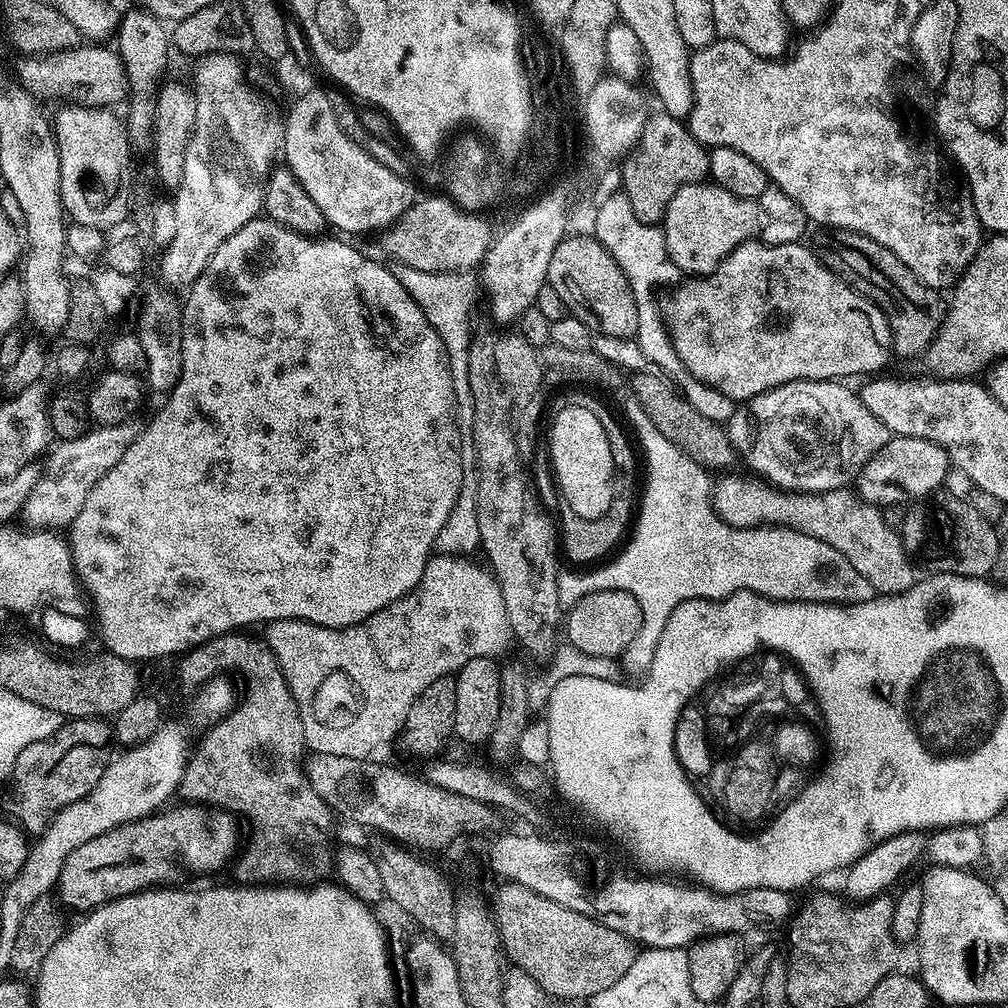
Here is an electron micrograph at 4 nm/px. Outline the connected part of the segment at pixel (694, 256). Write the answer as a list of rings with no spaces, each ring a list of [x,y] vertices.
[[[711,182],[682,186],[662,221],[668,259],[681,273],[692,278],[710,275],[740,244],[753,239],[760,231],[760,206],[757,201],[738,198],[730,190]]]

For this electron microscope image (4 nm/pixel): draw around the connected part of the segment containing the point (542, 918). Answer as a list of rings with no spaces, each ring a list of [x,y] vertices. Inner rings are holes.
[[[504,882],[499,886],[490,907],[500,931],[502,951],[519,971],[530,974],[553,1001],[587,1002],[594,994],[614,986],[634,966],[637,945],[618,930],[610,930],[592,915],[558,906],[558,902],[550,902],[550,898],[542,898],[542,894],[534,894],[534,890],[526,890],[521,884]]]

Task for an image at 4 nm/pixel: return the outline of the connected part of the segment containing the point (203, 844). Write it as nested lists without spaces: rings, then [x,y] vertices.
[[[184,802],[181,808],[165,807],[141,820],[129,824],[120,824],[106,834],[98,834],[90,842],[85,842],[66,858],[60,871],[58,900],[65,909],[77,908],[80,914],[87,914],[94,908],[101,908],[111,900],[129,896],[135,892],[146,892],[150,888],[180,886],[185,883],[184,876],[193,872],[204,876],[207,872],[216,872],[232,860],[236,847],[240,844],[240,828],[236,825],[237,817],[229,811],[216,806],[205,806],[203,803]]]

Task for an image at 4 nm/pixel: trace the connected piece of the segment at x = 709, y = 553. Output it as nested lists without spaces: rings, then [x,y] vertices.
[[[635,398],[629,399],[629,404],[625,406],[624,412],[625,412],[626,415],[628,415],[629,422],[632,423],[633,429],[631,428],[631,431],[634,433],[634,436],[635,436],[634,431],[636,431],[637,437],[635,436],[635,439],[638,441],[638,444],[639,444],[638,439],[640,439],[640,444],[641,444],[642,447],[644,447],[644,454],[643,454],[643,450],[642,450],[643,463],[644,463],[644,460],[645,460],[646,463],[648,463],[648,481],[646,481],[645,484],[644,484],[644,497],[642,497],[641,500],[640,500],[640,510],[639,510],[639,506],[638,506],[638,511],[635,513],[635,516],[634,516],[634,527],[631,529],[630,535],[627,537],[627,540],[626,540],[626,543],[628,542],[628,545],[625,546],[624,553],[622,553],[621,556],[613,555],[611,557],[611,560],[612,559],[613,560],[612,560],[612,565],[610,565],[609,568],[600,568],[602,566],[596,566],[596,567],[593,567],[591,570],[572,570],[572,571],[576,571],[576,572],[561,571],[559,573],[559,576],[558,576],[556,586],[557,586],[558,590],[560,591],[559,600],[561,602],[561,605],[564,605],[564,606],[571,606],[573,604],[576,604],[586,594],[594,594],[598,590],[610,590],[611,588],[613,588],[614,590],[626,590],[630,594],[634,594],[638,598],[638,606],[642,606],[642,626],[638,630],[638,634],[634,638],[634,642],[632,643],[632,645],[630,647],[628,647],[628,650],[627,650],[627,653],[626,653],[626,668],[627,668],[627,671],[629,673],[640,672],[639,674],[644,674],[644,673],[647,673],[649,666],[651,666],[652,663],[654,662],[654,650],[656,649],[656,647],[658,646],[658,642],[662,638],[662,630],[666,626],[666,618],[670,618],[670,614],[672,613],[672,611],[675,608],[677,608],[682,602],[686,602],[687,600],[722,600],[722,599],[724,599],[725,596],[729,596],[730,594],[734,594],[735,592],[756,592],[758,595],[764,596],[764,588],[762,586],[757,586],[756,585],[756,578],[749,578],[748,572],[752,572],[754,574],[756,572],[768,572],[768,560],[759,560],[758,557],[761,556],[762,553],[764,553],[764,548],[768,548],[768,552],[772,552],[773,541],[771,539],[768,539],[768,538],[756,537],[756,536],[759,536],[757,529],[754,529],[754,528],[735,528],[734,526],[730,526],[724,520],[721,520],[720,515],[717,514],[717,512],[715,512],[715,510],[712,509],[712,489],[710,487],[710,479],[708,480],[709,473],[707,471],[705,471],[705,469],[701,468],[699,464],[695,464],[695,462],[693,462],[693,460],[691,460],[689,458],[689,456],[687,456],[686,454],[682,454],[682,450],[678,450],[678,446],[674,446],[674,442],[670,442],[668,439],[666,439],[664,437],[664,435],[662,435],[662,433],[660,433],[660,431],[658,430],[658,426],[654,426],[654,422],[650,422],[650,418],[646,414],[646,410],[642,410],[642,406],[640,405],[640,403],[638,403],[637,400],[635,400]]]

